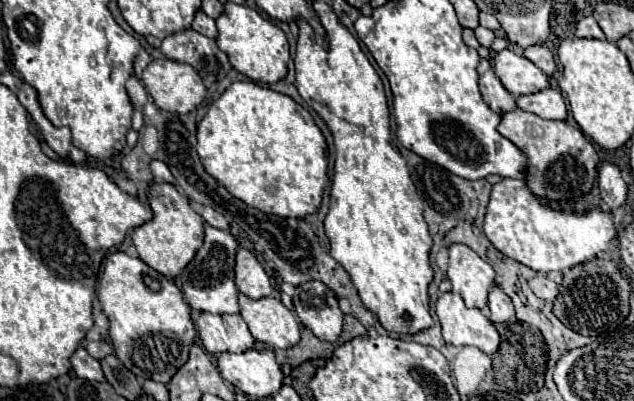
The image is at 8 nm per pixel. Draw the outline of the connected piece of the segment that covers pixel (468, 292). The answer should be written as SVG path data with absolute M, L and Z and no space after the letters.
M453 243L449 247L447 277L467 307L477 307L487 313L487 293L493 285L495 271L485 259L481 259L471 247Z

